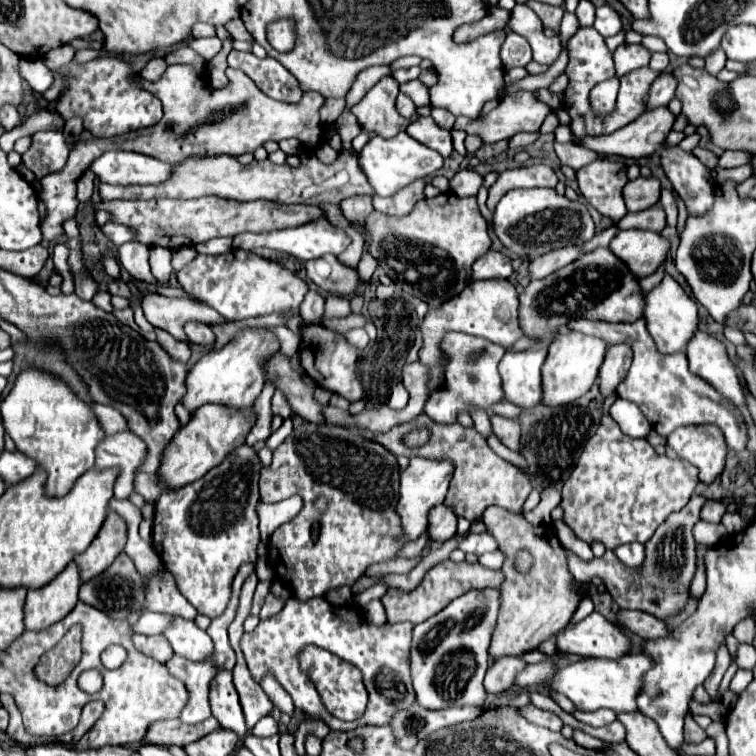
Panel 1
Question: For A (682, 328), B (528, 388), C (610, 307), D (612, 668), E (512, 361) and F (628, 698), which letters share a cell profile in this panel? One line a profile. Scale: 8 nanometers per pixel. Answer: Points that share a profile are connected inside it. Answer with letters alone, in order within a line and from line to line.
A
B E
C
D F

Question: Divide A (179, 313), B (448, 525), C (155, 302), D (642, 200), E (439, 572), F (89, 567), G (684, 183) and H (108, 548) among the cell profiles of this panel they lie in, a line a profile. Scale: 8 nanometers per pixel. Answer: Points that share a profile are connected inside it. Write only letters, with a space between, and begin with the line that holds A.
A C
B
D
E
F H
G

